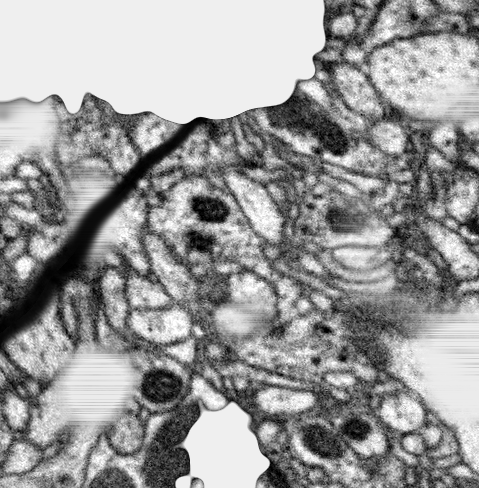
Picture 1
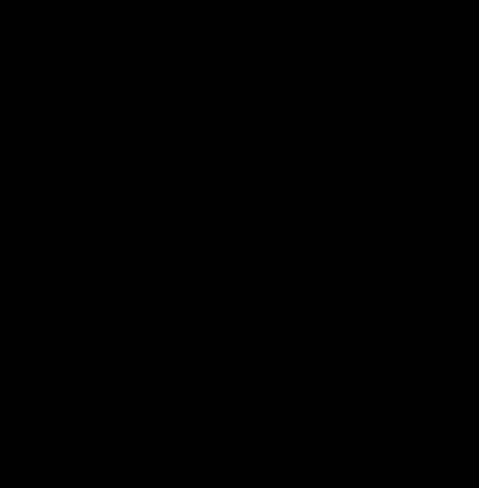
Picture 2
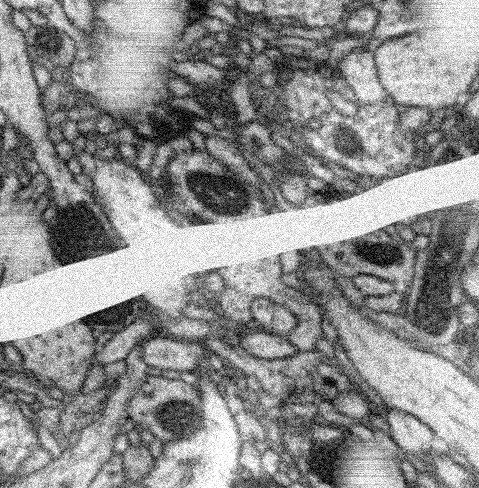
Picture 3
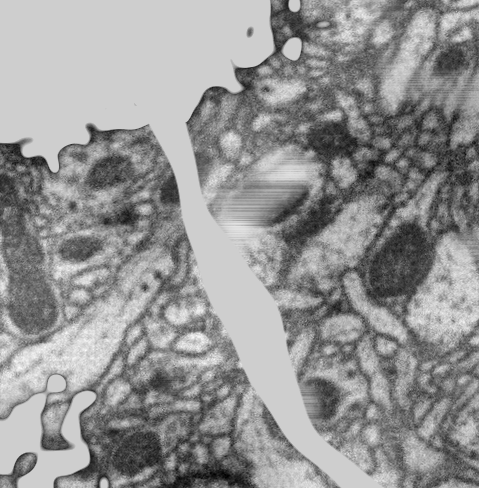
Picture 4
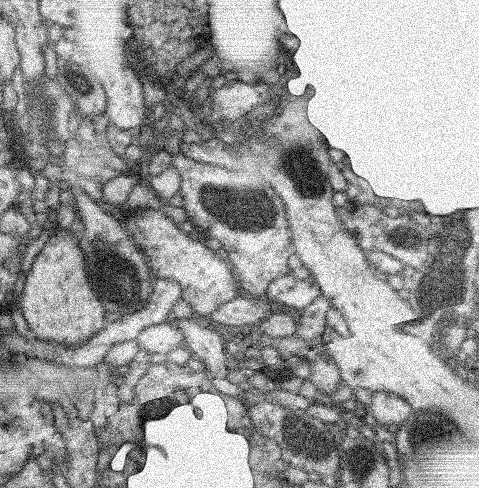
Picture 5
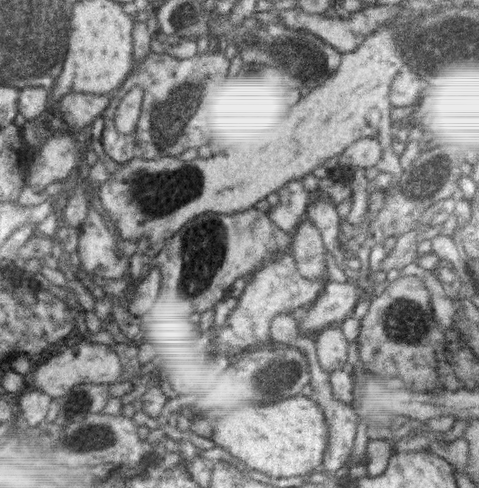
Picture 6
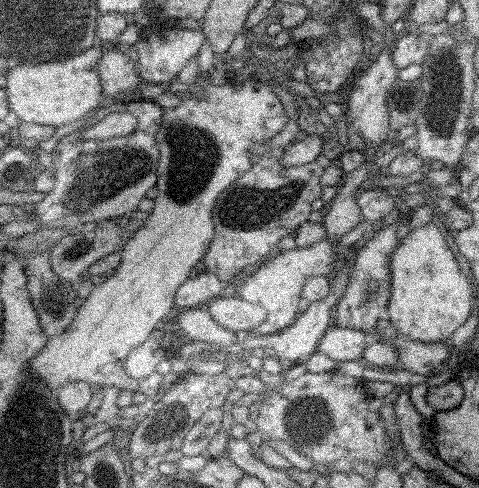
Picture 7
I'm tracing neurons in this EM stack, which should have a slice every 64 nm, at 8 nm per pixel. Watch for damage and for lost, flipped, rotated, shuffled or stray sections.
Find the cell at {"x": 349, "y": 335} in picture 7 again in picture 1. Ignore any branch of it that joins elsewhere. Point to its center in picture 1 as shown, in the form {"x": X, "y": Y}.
{"x": 157, "y": 328}

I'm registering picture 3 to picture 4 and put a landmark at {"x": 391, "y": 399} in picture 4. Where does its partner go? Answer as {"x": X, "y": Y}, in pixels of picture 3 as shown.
{"x": 104, "y": 416}

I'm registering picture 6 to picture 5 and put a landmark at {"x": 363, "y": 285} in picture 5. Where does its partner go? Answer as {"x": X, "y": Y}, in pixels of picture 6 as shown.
{"x": 290, "y": 137}

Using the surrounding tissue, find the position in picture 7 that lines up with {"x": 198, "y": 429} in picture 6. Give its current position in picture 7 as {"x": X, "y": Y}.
{"x": 427, "y": 215}

